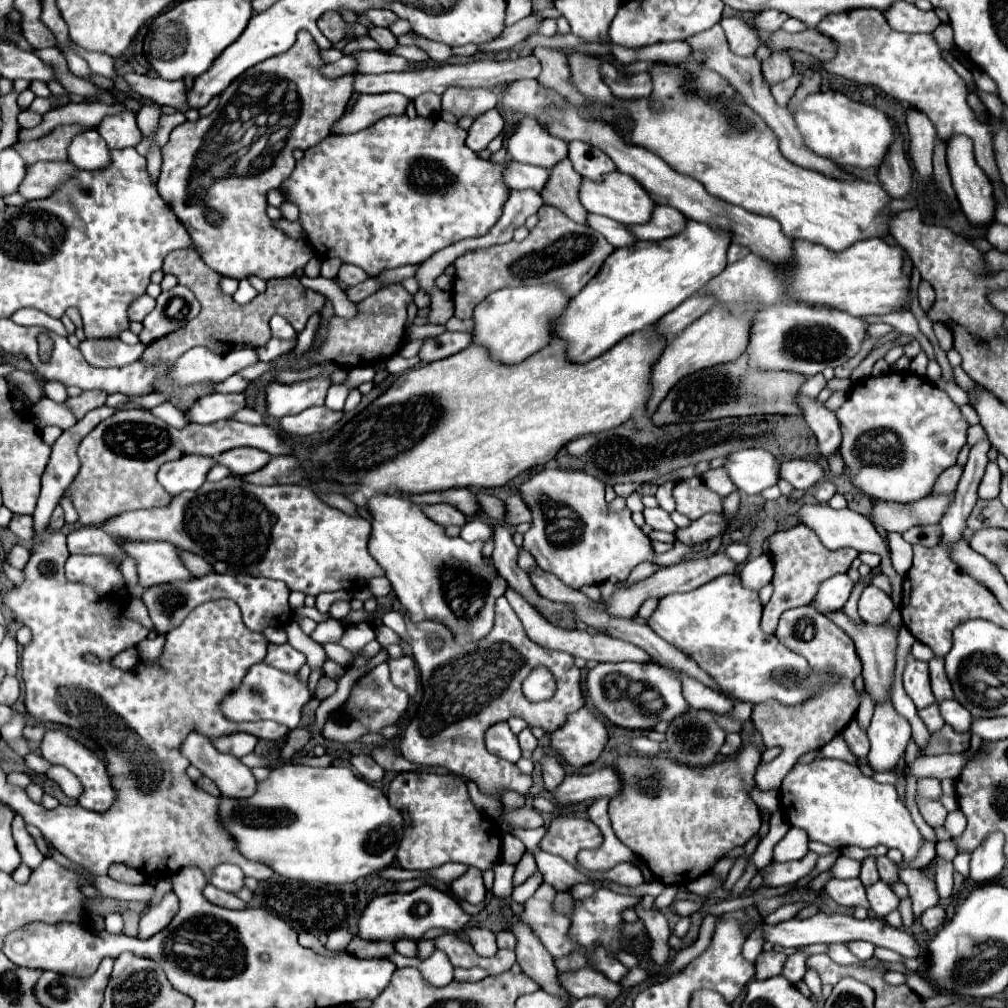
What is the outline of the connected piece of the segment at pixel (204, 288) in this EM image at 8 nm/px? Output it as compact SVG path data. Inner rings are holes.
M173 251L165 257L163 263L163 271L171 273L179 279L181 285L189 287L197 301L201 303L201 313L189 321L183 329L173 331L167 337L161 337L159 341L153 341L151 345L145 345L143 357L141 361L145 363L155 363L155 361L167 361L173 363L177 361L185 351L203 345L219 355L225 355L229 351L235 349L243 349L243 347L261 347L269 341L269 319L279 313L283 315L297 333L301 333L307 325L307 319L321 311L325 305L325 297L317 291L311 289L303 289L297 277L289 277L289 279L271 279L267 281L267 291L257 295L251 303L247 305L237 305L233 301L233 297L227 297L219 291L219 273L215 273L213 269L207 269L207 265L203 263L203 259L195 253L195 251Z

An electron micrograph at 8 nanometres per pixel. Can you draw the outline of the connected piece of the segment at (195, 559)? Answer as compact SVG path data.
M177 547L177 553L179 553L179 557L183 557L183 563L187 565L187 569L191 571L193 577L203 577L203 575L213 571L213 567L203 557L199 557L199 555L187 553L185 549L179 549L179 547Z

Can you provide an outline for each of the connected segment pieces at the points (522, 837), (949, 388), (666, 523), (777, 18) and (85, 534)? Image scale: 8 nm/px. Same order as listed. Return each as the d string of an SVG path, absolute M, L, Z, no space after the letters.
M513 827L511 829L511 835L517 837L519 841L523 841L523 845L527 847L527 851L535 851L539 847L539 841L543 839L545 835L545 827L539 827L539 829L521 829L521 827Z
M943 376L936 382L937 387L943 389L957 406L969 403L968 395L958 385L947 381Z
M655 507L655 509L643 509L643 515L645 515L645 523L651 525L653 529L669 531L669 533L675 533L675 531L677 531L677 525L671 521L669 513L663 511L661 507Z
M773 9L763 11L763 13L757 13L753 17L753 25L757 29L761 29L761 31L767 31L767 33L777 31L783 25L783 21L787 21L787 15L785 13L779 13L779 11L773 11Z
M79 527L77 531L67 535L69 553L73 555L105 555L113 561L123 561L123 549L107 537L107 533L101 533L99 527Z

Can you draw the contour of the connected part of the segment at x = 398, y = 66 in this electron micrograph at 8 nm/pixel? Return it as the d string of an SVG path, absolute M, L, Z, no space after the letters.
M355 51L353 57L357 59L357 71L359 73L371 73L371 75L379 75L385 71L409 71L409 61L399 57L399 55L391 55L391 53L383 53L383 51Z

